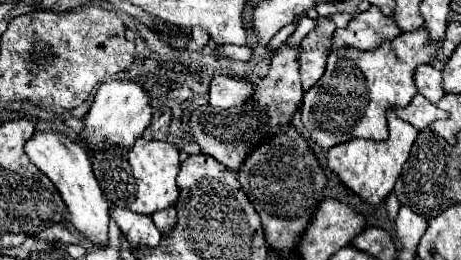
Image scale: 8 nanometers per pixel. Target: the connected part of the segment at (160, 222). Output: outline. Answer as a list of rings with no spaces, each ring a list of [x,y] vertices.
[[[169,209],[169,211],[165,211],[165,213],[155,213],[155,215],[153,215],[153,223],[155,223],[155,227],[161,231],[161,235],[165,235],[169,229],[173,229],[175,221],[177,221],[175,209]]]

